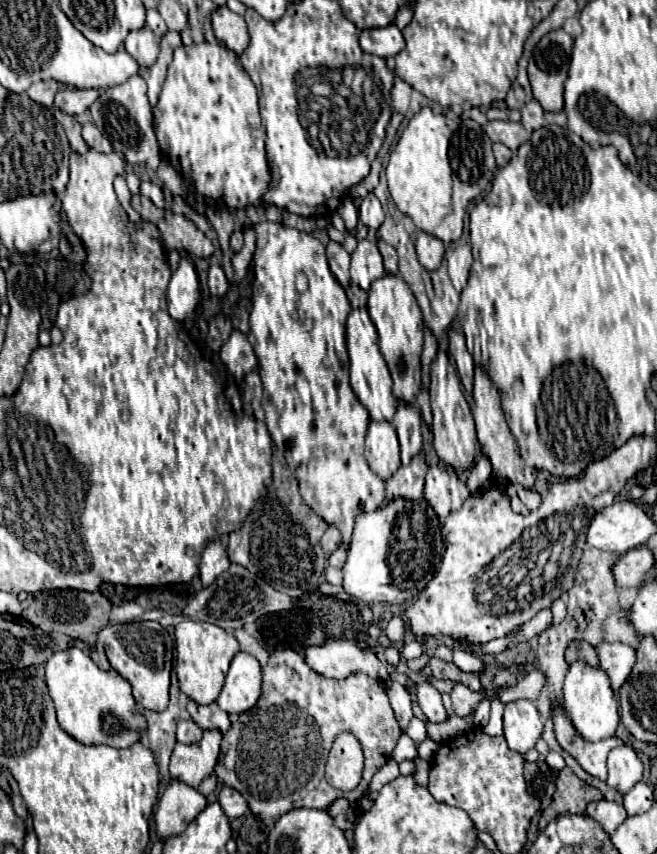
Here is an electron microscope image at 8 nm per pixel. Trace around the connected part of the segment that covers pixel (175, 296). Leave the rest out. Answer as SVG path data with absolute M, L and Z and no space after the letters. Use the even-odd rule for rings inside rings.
M182 258L180 266L172 272L172 280L168 284L168 314L174 320L188 318L200 298L198 274L190 258Z

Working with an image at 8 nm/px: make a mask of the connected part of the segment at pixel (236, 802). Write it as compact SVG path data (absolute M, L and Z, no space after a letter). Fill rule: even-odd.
M224 786L224 788L220 790L218 802L220 802L224 814L228 816L228 820L240 818L240 816L248 810L248 804L246 804L246 800L240 796L240 792L236 792L234 788L228 788L228 786Z

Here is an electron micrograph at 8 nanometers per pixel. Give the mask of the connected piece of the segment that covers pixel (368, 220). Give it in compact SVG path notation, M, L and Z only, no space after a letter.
M368 194L360 208L358 208L358 218L360 222L364 222L368 228L380 228L380 224L384 222L384 210L380 206L380 200L374 194Z

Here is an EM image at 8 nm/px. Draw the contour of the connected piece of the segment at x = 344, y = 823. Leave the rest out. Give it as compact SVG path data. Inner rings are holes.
M336 798L326 808L326 812L330 814L330 818L334 820L334 824L340 830L348 830L348 828L354 828L356 826L356 810L354 810L354 806L346 798Z

